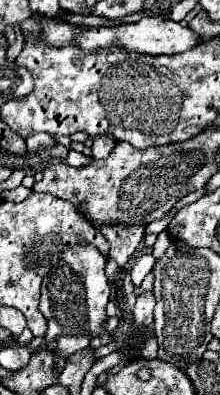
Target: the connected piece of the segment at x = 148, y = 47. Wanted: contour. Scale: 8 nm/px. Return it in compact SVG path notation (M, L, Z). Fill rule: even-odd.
M39 17L43 21L43 39L51 45L65 45L65 43L75 43L85 51L97 51L97 49L113 49L113 47L121 47L121 49L129 49L129 51L137 51L137 53L145 53L145 55L173 55L173 53L183 53L187 49L193 49L195 45L199 45L203 39L193 33L187 25L175 23L171 19L163 17L143 17L139 23L135 25L117 25L117 27L93 27L93 29L81 29L81 27L73 27L69 23L57 23L53 19L47 17Z

